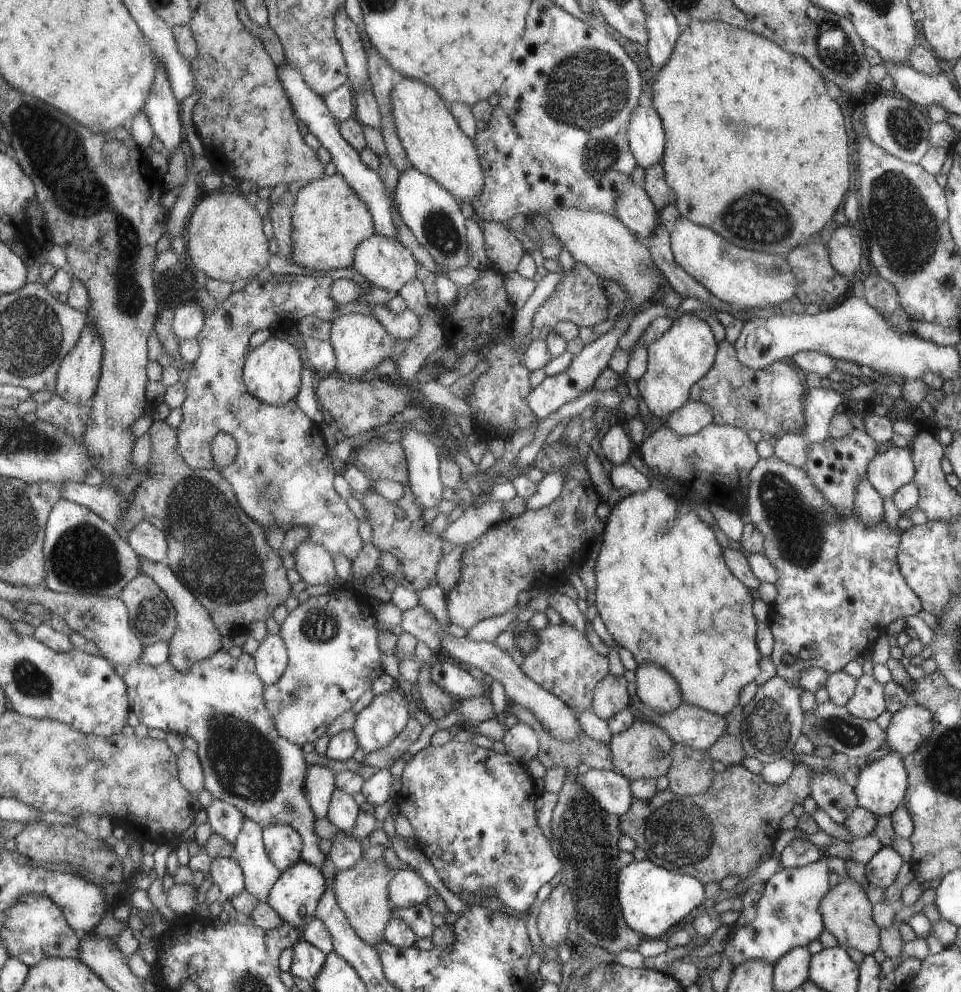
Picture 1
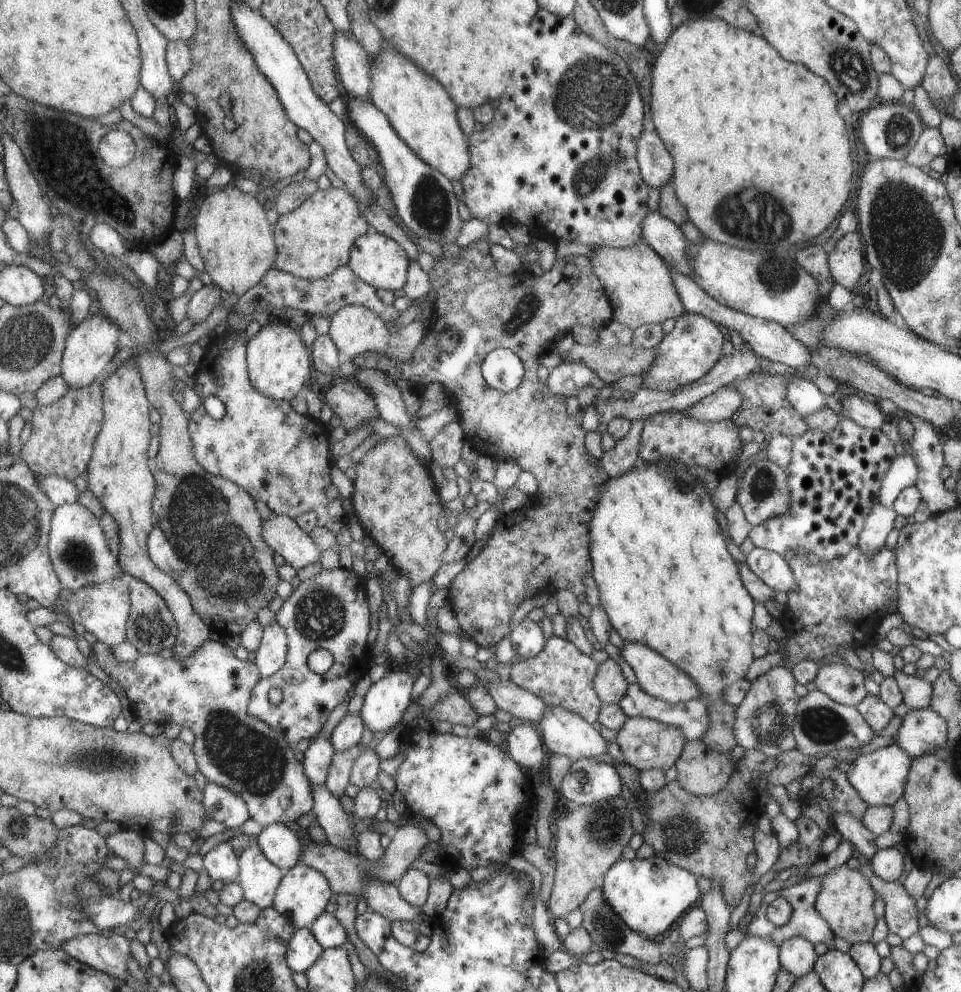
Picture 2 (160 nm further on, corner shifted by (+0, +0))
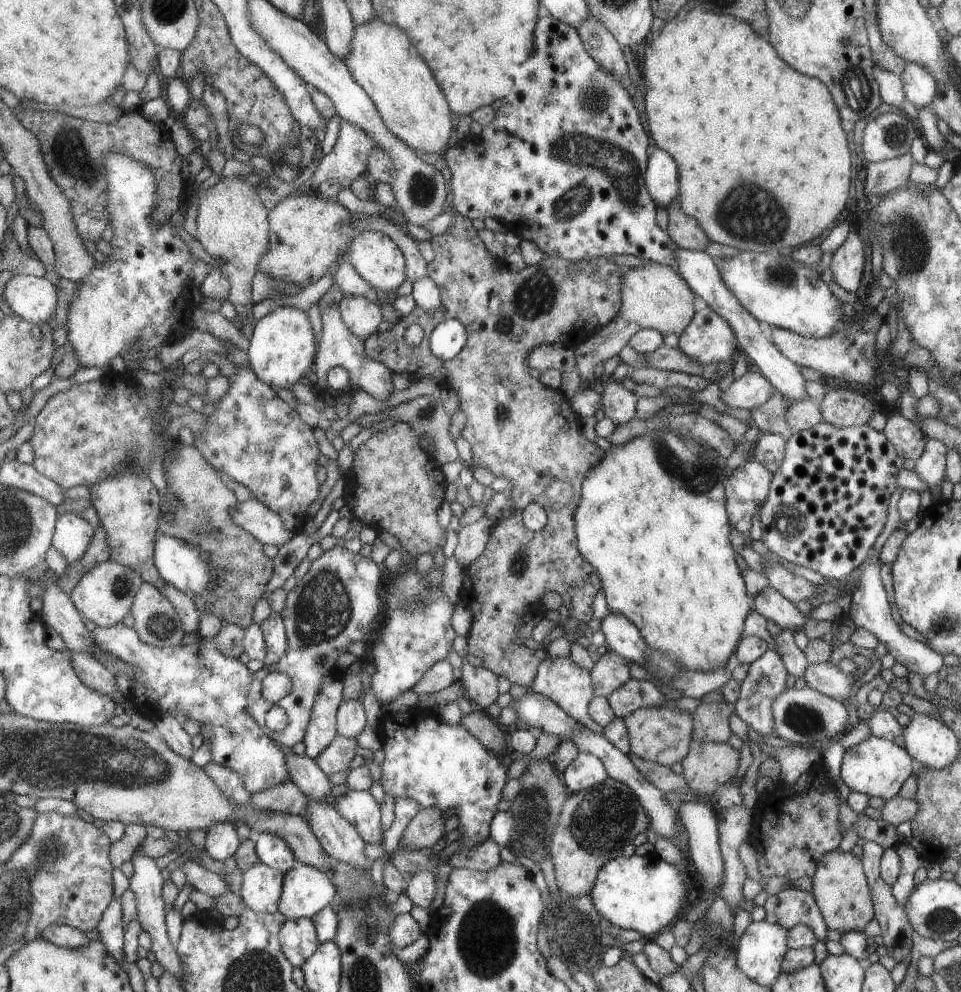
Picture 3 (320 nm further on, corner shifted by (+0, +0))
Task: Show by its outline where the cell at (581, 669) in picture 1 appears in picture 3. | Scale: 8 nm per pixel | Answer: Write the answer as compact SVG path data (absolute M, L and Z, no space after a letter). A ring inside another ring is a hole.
M547 653L547 658L539 666L535 683L529 689L549 698L565 714L571 716L575 722L593 733L603 732L603 728L593 722L590 716L591 699L594 698L593 686L590 684L590 671L579 668L569 655L551 656Z

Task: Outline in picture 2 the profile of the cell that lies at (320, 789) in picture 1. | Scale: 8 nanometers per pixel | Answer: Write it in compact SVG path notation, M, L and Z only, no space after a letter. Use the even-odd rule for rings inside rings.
M318 736L311 740L304 752L304 770L311 785L323 785L328 780L329 768L336 754L332 736Z

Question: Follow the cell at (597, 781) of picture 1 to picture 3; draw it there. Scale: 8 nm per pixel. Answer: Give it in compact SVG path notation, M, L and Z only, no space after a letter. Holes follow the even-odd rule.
M581 752L563 770L560 777L565 786L565 794L568 797L579 792L579 790L602 785L603 780L608 775L599 758L589 754L589 752Z

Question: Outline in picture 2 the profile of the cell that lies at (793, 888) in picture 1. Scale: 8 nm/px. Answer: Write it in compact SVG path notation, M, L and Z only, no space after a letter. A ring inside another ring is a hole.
M806 876L790 887L781 888L775 890L775 892L764 894L759 908L757 908L749 922L747 935L767 938L767 940L773 941L777 946L785 943L789 939L794 939L795 936L807 940L807 942L812 945L814 945L815 942L823 942L824 945L827 945L834 939L834 934L831 933L830 926L827 926L827 922L823 920L821 914L814 908L818 894L822 891L822 882L821 876ZM778 896L782 896L792 907L791 916L789 916L789 920L785 922L784 926L774 926L769 923L769 920L766 918L766 907Z

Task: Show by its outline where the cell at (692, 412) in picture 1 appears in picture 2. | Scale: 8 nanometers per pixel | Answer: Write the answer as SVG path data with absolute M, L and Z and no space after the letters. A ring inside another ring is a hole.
M728 383L702 400L697 400L695 404L691 404L691 408L683 412L699 422L717 422L729 419L729 416L741 406L741 402L743 396L735 390L733 384Z

